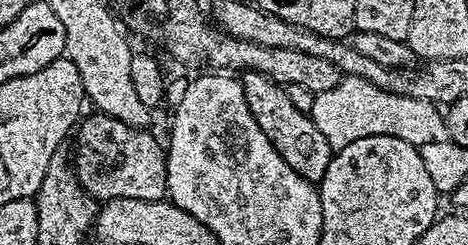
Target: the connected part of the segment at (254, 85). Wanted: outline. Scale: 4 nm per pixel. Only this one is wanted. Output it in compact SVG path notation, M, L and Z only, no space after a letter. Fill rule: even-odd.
M243 71L240 75L240 82L250 112L256 117L264 137L268 137L268 141L272 141L272 145L280 153L280 157L284 157L284 161L288 161L288 165L292 169L296 169L296 173L300 173L300 177L304 177L312 184L321 184L324 173L328 173L332 148L328 145L328 141L324 141L324 133L320 133L320 129L316 129L309 114L296 109L296 105L292 105L292 97L288 97L286 87L283 84L275 83L264 73Z

